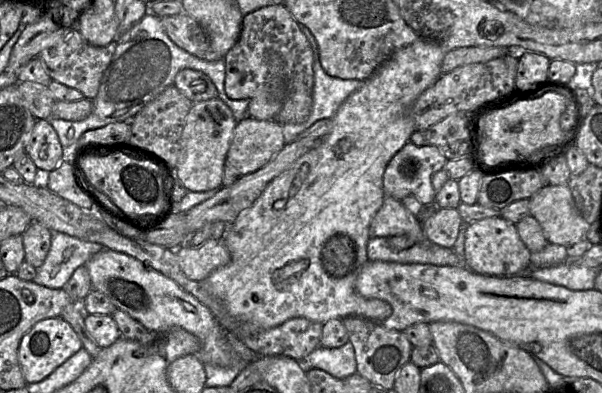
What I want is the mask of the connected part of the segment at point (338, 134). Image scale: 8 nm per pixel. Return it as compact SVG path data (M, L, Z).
M422 38L396 51L368 79L363 81L363 85L358 90L353 92L341 104L335 115L331 118L333 121L331 131L321 138L318 145L275 177L266 186L257 200L249 208L243 210L232 224L229 224L223 241L229 250L230 262L212 272L202 283L204 283L206 289L213 296L225 303L233 316L257 328L270 329L281 325L289 319L298 317L306 318L314 322L325 323L330 319L358 316L381 323L391 315L392 308L386 301L368 299L359 295L355 289L355 281L363 265L368 261L367 243L370 239L369 227L385 198L383 188L385 168L392 157L406 143L410 142L412 134L416 131L415 122L411 116L411 107L420 94L434 85L442 75L441 65L445 54L446 52L440 45Z

